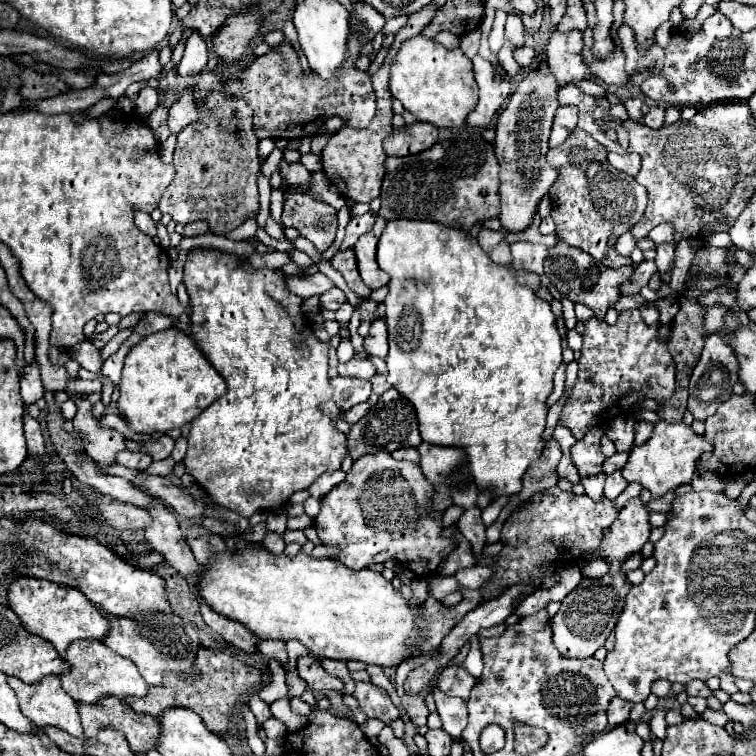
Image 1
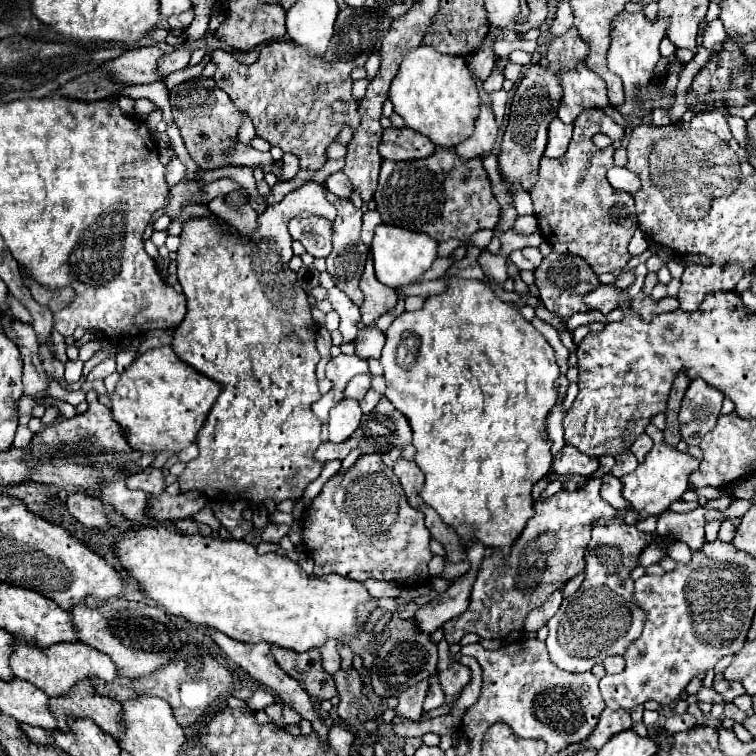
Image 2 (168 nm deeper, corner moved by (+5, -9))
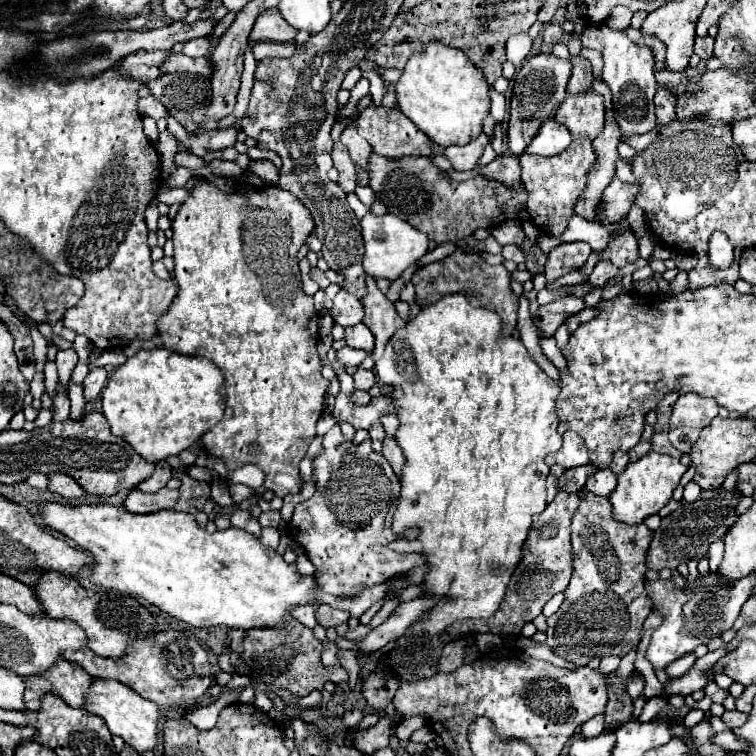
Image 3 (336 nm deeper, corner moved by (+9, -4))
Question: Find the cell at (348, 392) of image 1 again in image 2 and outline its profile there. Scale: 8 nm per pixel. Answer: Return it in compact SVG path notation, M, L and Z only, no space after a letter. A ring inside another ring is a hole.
M370 373L368 375L358 375L358 377L354 377L348 385L346 385L346 389L344 389L344 399L354 399L354 401L362 401L364 399L364 395L366 395L366 391L370 389Z

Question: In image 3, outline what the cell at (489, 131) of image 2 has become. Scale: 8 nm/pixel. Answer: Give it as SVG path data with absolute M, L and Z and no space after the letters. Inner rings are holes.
M480 134L468 146L448 146L444 150L444 156L450 160L454 170L472 170L478 164L486 144L488 144L486 134Z

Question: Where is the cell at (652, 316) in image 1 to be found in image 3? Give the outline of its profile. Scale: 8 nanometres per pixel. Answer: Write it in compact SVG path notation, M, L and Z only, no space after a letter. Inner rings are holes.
M678 272L678 276L670 284L670 294L680 294L688 288L688 272Z

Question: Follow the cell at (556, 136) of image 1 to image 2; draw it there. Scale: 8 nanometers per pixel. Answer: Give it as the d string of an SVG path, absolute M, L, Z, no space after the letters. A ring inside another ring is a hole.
M558 117L552 119L548 127L548 145L544 152L545 157L562 157L568 149L568 143L572 139L572 125L562 123Z

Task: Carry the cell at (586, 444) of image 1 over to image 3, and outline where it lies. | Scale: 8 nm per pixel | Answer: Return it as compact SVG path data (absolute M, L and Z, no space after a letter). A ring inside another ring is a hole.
M564 432L562 434L562 448L556 454L550 454L546 458L546 464L560 464L562 468L576 468L582 464L588 464L588 452L586 446L582 442L582 438L578 438L578 434L574 432Z

